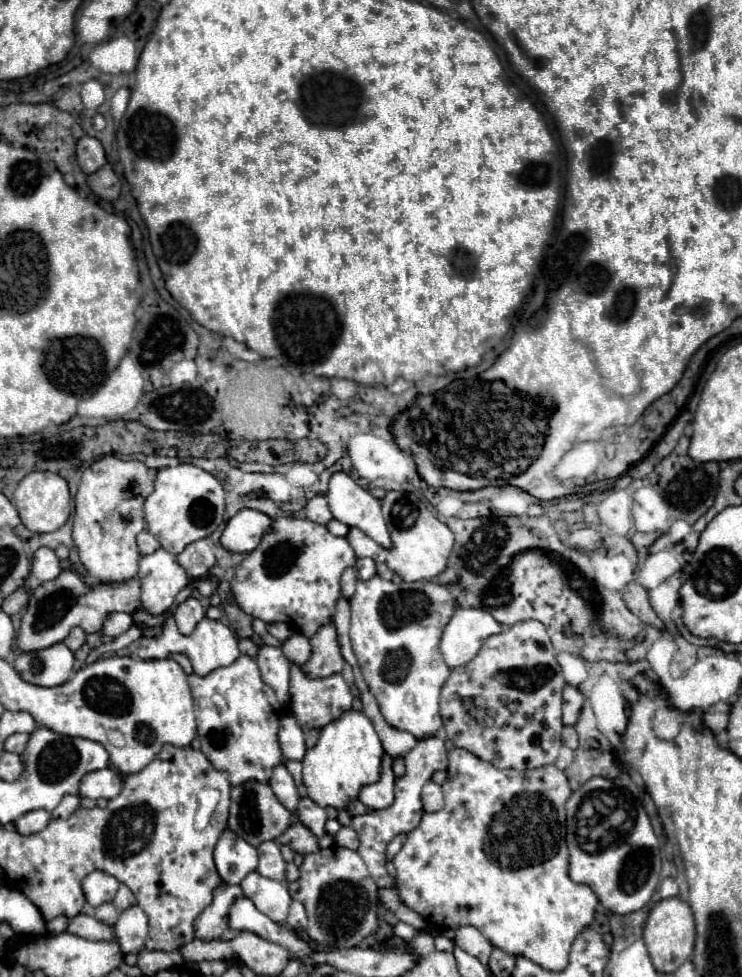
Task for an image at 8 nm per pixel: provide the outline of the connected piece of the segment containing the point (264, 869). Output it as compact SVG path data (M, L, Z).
M263 842L259 848L259 866L257 872L265 878L285 882L285 860L281 856L281 850L275 842Z

